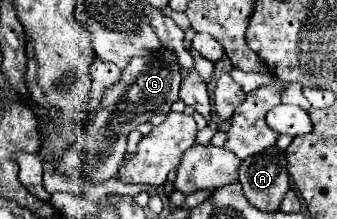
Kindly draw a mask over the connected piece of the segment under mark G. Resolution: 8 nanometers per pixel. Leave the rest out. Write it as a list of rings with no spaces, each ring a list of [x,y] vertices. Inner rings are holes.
[[[162,46],[160,52],[132,58],[128,68],[122,70],[120,80],[112,88],[108,88],[108,92],[104,92],[100,106],[96,108],[88,126],[84,126],[74,144],[84,156],[82,160],[84,172],[80,174],[78,180],[90,184],[102,184],[112,176],[116,176],[118,166],[124,160],[126,140],[128,140],[120,138],[120,132],[128,134],[136,130],[138,124],[148,122],[154,114],[168,114],[170,106],[178,100],[178,90],[180,90],[180,64],[170,48]]]

